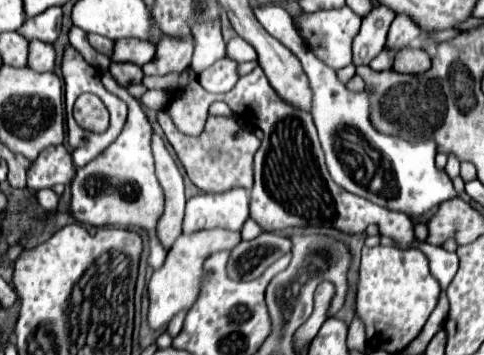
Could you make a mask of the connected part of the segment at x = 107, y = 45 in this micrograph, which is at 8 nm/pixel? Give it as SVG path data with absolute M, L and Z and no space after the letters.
M87 34L87 40L89 40L89 44L91 44L97 52L101 52L101 54L105 54L105 56L111 58L113 46L115 46L113 40L109 40L109 38L105 38L105 36L97 36L97 34Z

